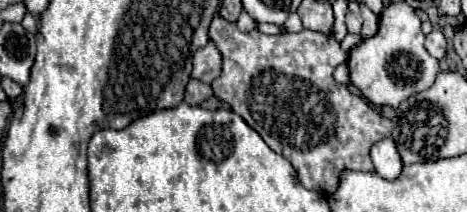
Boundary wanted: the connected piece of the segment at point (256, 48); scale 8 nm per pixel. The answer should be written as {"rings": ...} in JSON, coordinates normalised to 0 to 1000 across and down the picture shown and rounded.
{"rings":[[[458,75],[450,113],[450,189],[475,245],[475,358],[454,387],[458,453],[488,481],[493,509],[540,594],[565,670],[595,726],[604,726],[630,783],[638,849],[651,887],[672,896],[690,925],[707,925],[724,887],[724,830],[732,802],[775,802],[797,811],[792,689],[818,651],[835,642],[839,575],[814,547],[788,481],[771,453],[745,434],[737,396],[724,396],[711,368],[711,340],[724,302],[745,283],[745,255],[728,226],[728,198],[711,160],[690,160],[672,142],[617,151],[595,170],[570,170],[552,142],[514,151],[505,113]]]}

